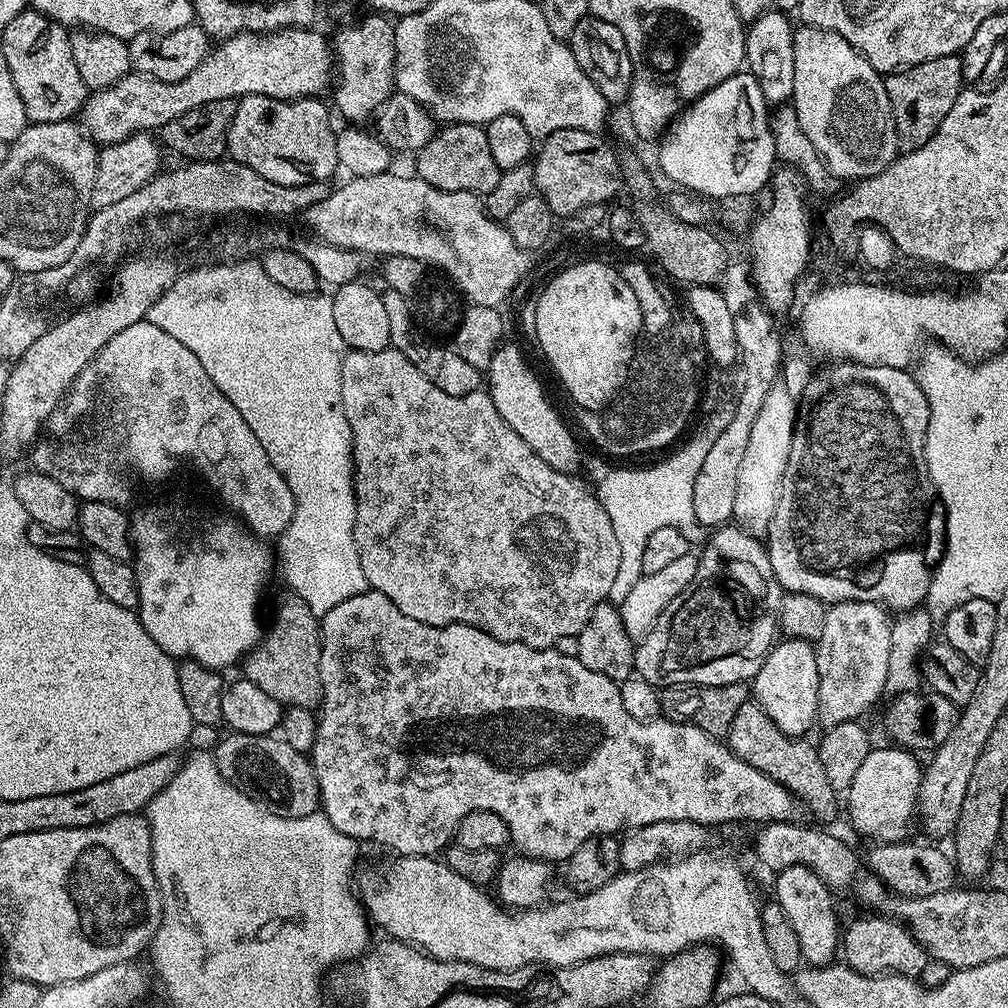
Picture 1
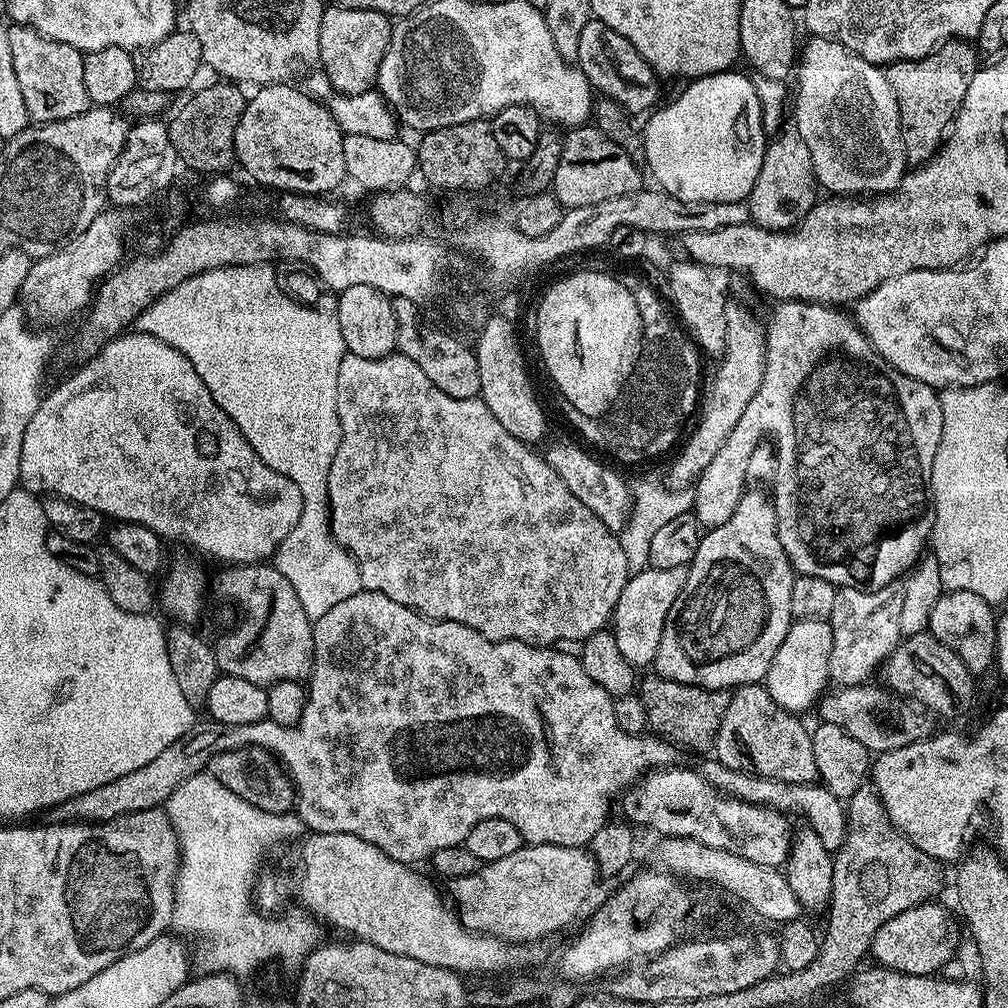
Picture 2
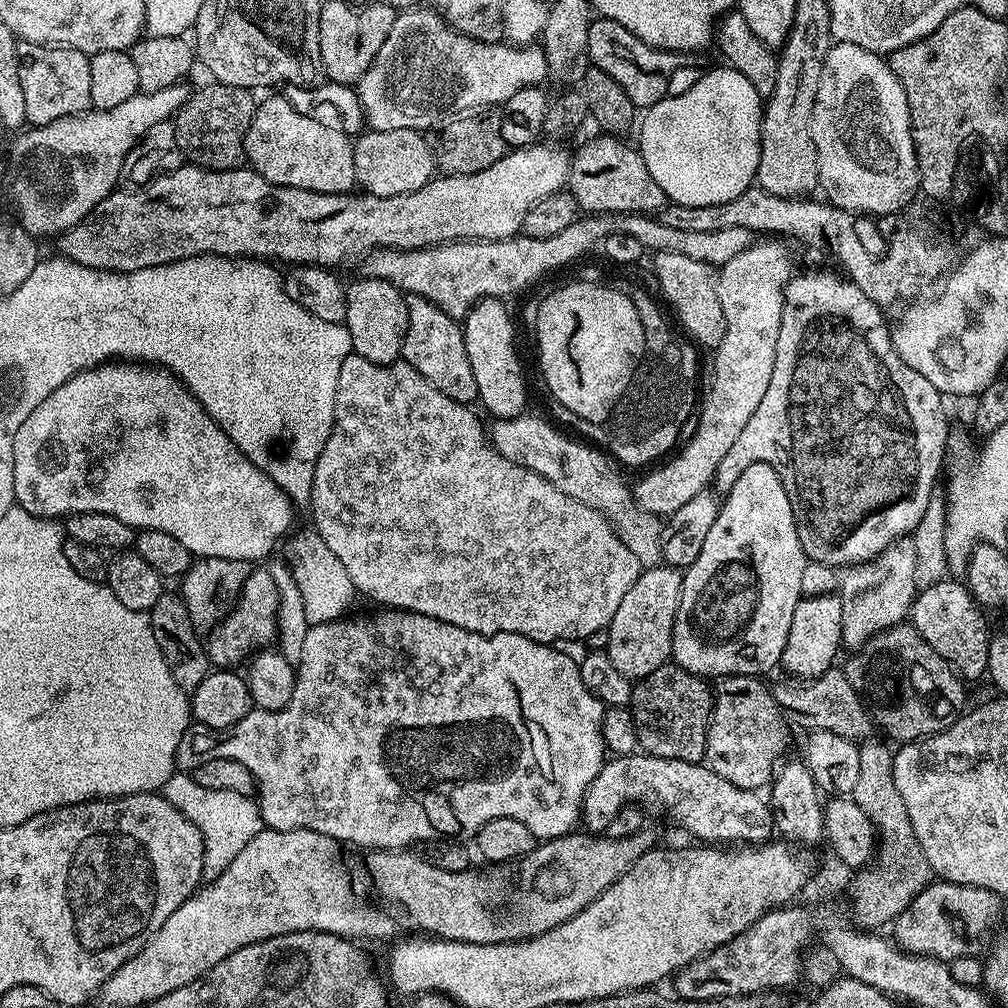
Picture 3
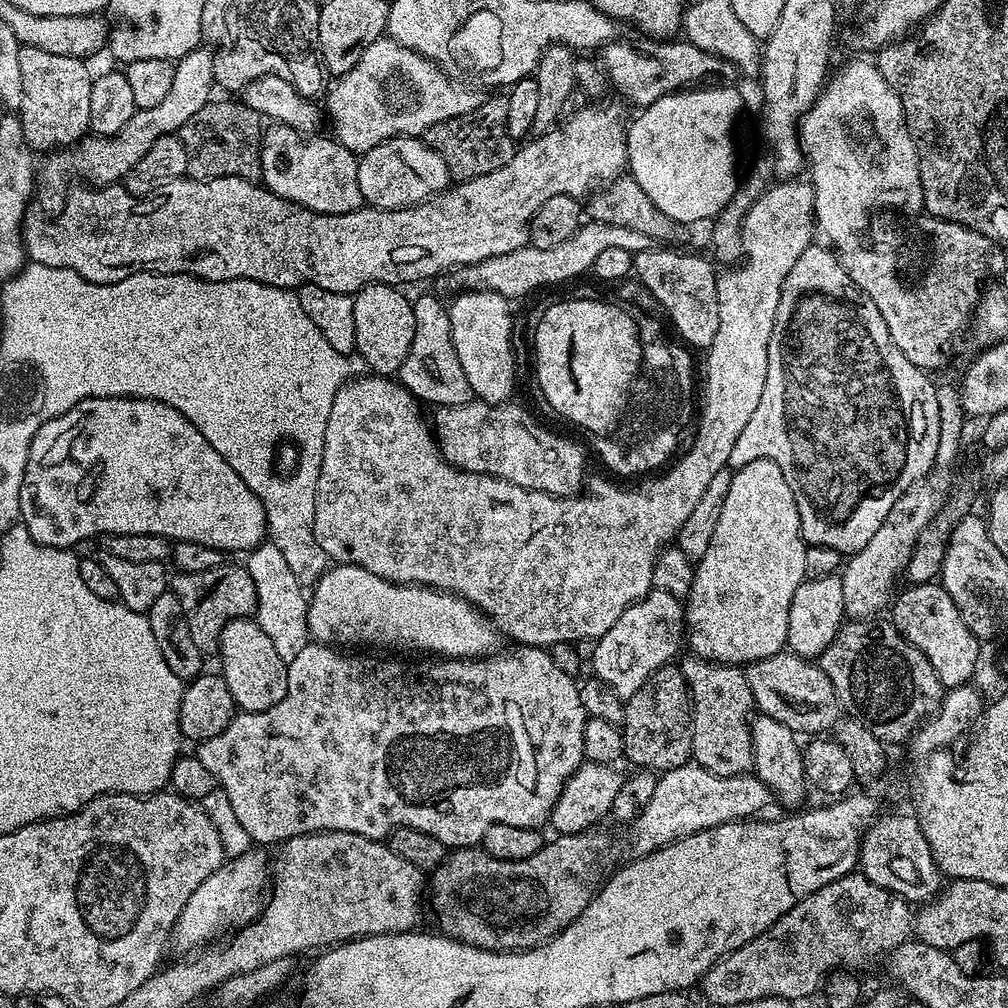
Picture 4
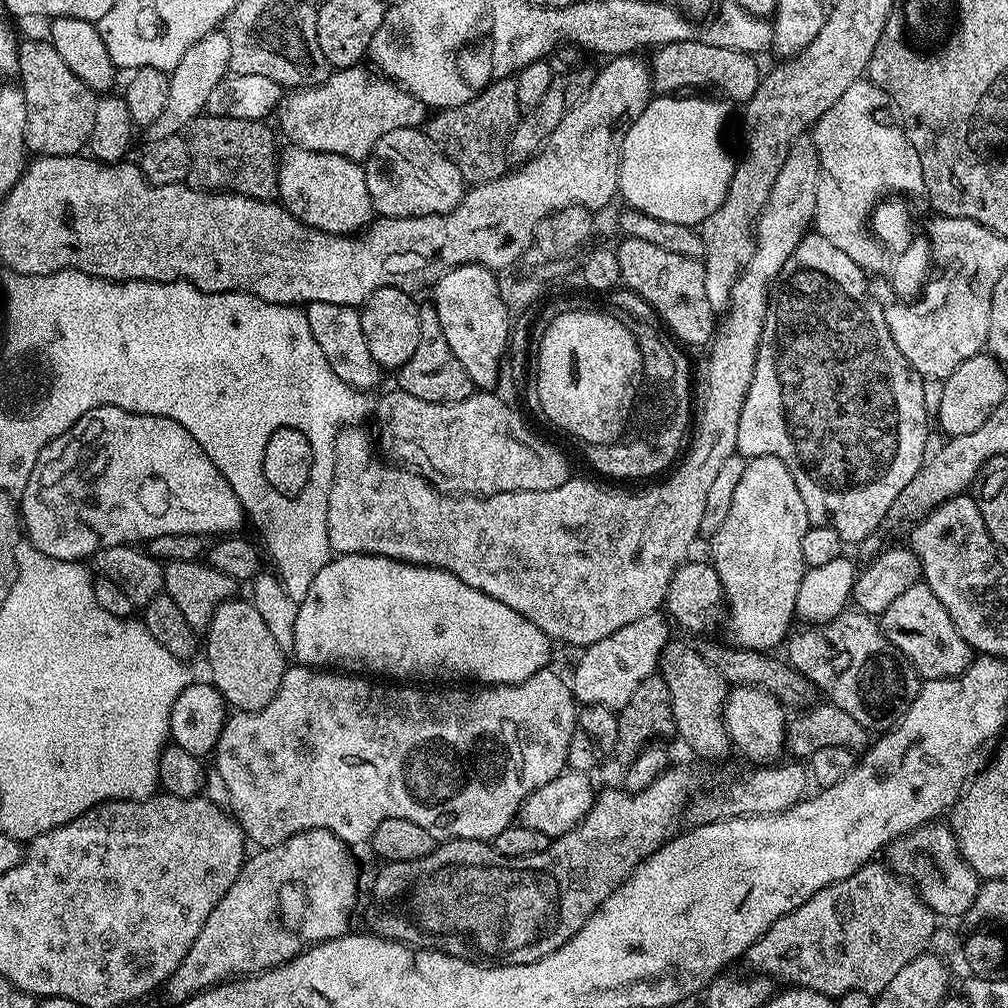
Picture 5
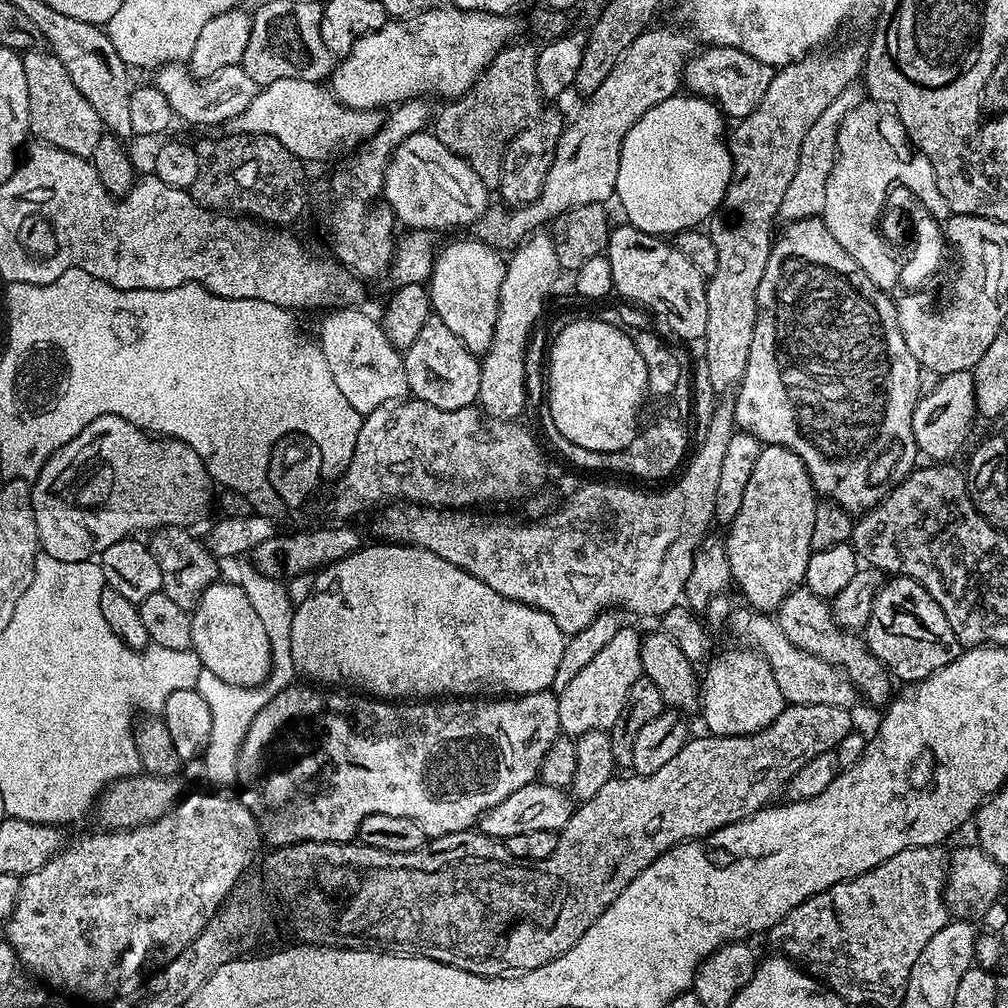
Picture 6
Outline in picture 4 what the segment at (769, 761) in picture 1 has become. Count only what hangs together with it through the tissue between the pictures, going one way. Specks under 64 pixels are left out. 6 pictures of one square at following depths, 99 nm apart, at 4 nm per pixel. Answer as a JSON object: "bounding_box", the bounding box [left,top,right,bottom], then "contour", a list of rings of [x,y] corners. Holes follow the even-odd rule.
{"bounding_box":[678,654,754,776],"contour":[[[688,654],[678,667],[688,683],[692,701],[692,760],[719,776],[742,776],[753,771],[752,725],[754,703],[745,673],[731,664],[718,664],[703,660],[701,656]]]}

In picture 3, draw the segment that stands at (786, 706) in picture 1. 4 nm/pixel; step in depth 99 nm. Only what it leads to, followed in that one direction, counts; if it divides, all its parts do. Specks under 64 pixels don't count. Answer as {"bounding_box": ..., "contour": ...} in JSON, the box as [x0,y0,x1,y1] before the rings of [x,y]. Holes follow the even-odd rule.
{"bounding_box":[780,595,842,678],"contour":[[[839,595],[806,596],[800,599],[790,621],[790,634],[786,634],[786,650],[782,650],[780,664],[789,677],[813,678],[837,663],[836,655],[842,652],[842,602]]]}

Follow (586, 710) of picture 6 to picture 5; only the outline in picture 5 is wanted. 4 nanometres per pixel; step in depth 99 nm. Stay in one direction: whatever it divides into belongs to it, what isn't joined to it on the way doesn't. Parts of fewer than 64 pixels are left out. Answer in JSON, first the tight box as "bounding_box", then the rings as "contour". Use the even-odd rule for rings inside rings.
{"bounding_box":[570,611,670,710],"contour":[[[663,611],[646,614],[646,618],[638,618],[638,622],[630,622],[630,626],[622,626],[622,630],[614,630],[606,638],[587,645],[570,676],[570,687],[577,705],[605,704],[607,708],[619,710],[630,702],[634,690],[648,676],[657,671],[662,650],[668,644],[670,620]]]}

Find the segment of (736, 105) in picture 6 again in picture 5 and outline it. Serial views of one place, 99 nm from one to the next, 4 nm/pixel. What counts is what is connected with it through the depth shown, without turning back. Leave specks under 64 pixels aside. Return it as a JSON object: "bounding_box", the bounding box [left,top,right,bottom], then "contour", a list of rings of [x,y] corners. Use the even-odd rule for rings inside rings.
{"bounding_box":[650,40,762,102],"contour":[[[697,40],[665,44],[657,52],[660,53],[656,57],[651,57],[650,67],[652,87],[660,94],[676,94],[681,90],[704,90],[700,88],[712,87],[721,88],[729,101],[746,102],[756,93],[762,79],[762,71],[760,72],[756,65],[757,57],[751,52],[730,50],[726,46],[710,46]]]}

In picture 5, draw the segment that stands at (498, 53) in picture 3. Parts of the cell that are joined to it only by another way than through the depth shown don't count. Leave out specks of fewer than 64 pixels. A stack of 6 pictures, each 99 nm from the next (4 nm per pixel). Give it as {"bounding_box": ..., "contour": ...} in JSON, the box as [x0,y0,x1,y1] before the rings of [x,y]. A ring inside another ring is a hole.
{"bounding_box":[278,66,426,162],"contour":[[[357,66],[354,68],[341,68],[339,70],[333,71],[329,75],[328,79],[324,80],[320,84],[313,84],[311,86],[300,86],[295,90],[289,91],[292,92],[283,97],[282,103],[278,109],[278,117],[280,116],[280,128],[279,131],[289,136],[291,143],[297,148],[309,148],[315,152],[329,152],[330,154],[342,154],[346,158],[357,162],[367,161],[368,157],[372,155],[374,146],[376,145],[382,137],[386,134],[390,134],[390,130],[402,130],[403,128],[420,128],[421,125],[425,123],[426,115],[426,105],[418,97],[412,96],[405,90],[401,88],[400,85],[392,83],[391,80],[387,78],[376,78],[376,81],[372,81],[366,73],[363,72],[363,67]]]}

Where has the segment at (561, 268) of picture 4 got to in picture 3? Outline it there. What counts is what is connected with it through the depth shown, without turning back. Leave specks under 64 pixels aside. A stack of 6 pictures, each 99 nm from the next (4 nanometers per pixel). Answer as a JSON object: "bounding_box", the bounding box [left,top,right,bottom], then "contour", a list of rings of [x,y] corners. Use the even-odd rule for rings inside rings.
{"bounding_box":[363,214,754,321],"contour":[[[584,214],[566,226],[562,234],[554,234],[554,238],[549,240],[520,234],[510,240],[458,240],[454,244],[440,244],[434,248],[377,250],[364,257],[363,275],[390,282],[407,295],[426,298],[434,302],[438,310],[463,321],[479,300],[509,298],[522,291],[527,284],[534,283],[539,276],[574,263],[595,244],[596,247],[603,245],[604,239],[615,232],[636,238],[649,253],[686,254],[686,258],[706,262],[714,270],[730,262],[730,258],[738,258],[738,254],[754,242],[754,233],[738,226],[717,231],[685,231],[664,225],[660,218],[651,218],[646,214]]]}

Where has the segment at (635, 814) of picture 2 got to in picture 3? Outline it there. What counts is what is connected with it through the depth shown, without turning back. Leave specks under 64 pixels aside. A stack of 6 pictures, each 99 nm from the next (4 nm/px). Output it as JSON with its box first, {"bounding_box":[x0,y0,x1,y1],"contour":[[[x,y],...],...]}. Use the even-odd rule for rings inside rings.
{"bounding_box":[580,754,774,846],"contour":[[[631,754],[631,755],[617,755],[615,758],[609,759],[602,766],[602,770],[598,770],[598,776],[594,778],[594,782],[590,782],[590,786],[586,790],[584,795],[584,801],[580,807],[580,818],[583,827],[587,831],[593,834],[604,834],[607,833],[610,822],[614,822],[616,815],[621,812],[622,809],[629,806],[639,806],[649,813],[652,812],[668,812],[668,816],[676,824],[681,824],[686,831],[692,836],[697,836],[697,841],[703,842],[708,846],[751,846],[754,844],[762,844],[771,841],[774,836],[774,821],[772,818],[772,809],[769,801],[764,800],[760,797],[759,791],[751,788],[739,788],[734,786],[730,782],[726,782],[726,778],[722,778],[718,774],[714,774],[707,766],[703,763],[691,764],[690,762],[682,762],[681,760],[671,760],[670,758],[658,758],[657,756],[649,756],[647,754]]]}

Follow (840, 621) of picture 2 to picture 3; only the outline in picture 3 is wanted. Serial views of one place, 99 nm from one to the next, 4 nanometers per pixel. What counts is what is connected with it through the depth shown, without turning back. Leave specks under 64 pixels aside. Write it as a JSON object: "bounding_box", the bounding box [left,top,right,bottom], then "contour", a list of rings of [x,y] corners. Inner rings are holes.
{"bounding_box":[838,538,917,650],"contour":[[[911,538],[895,540],[873,560],[849,567],[843,573],[838,589],[842,602],[843,647],[858,650],[880,632],[905,623],[917,591],[914,582],[914,542]]]}

